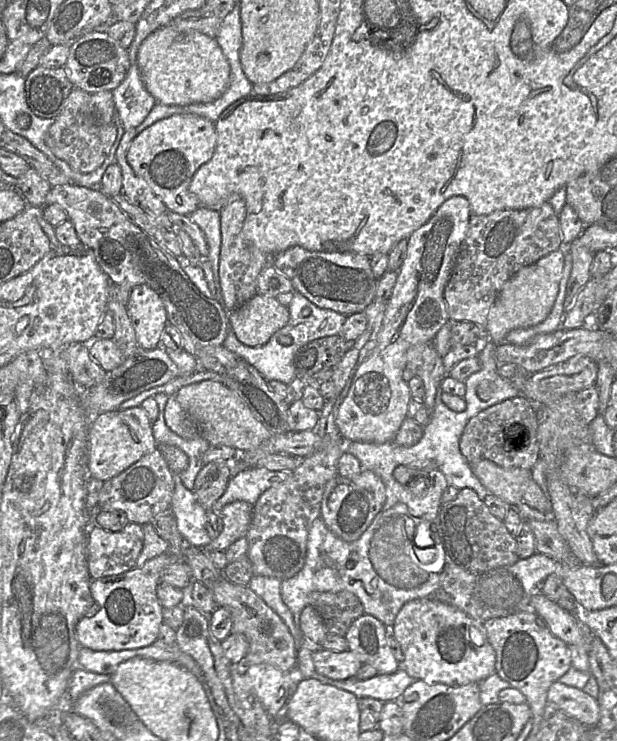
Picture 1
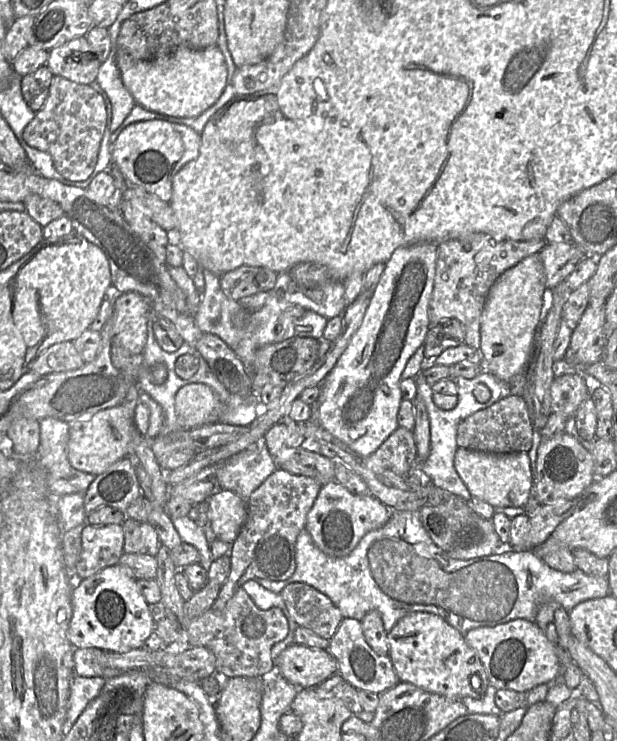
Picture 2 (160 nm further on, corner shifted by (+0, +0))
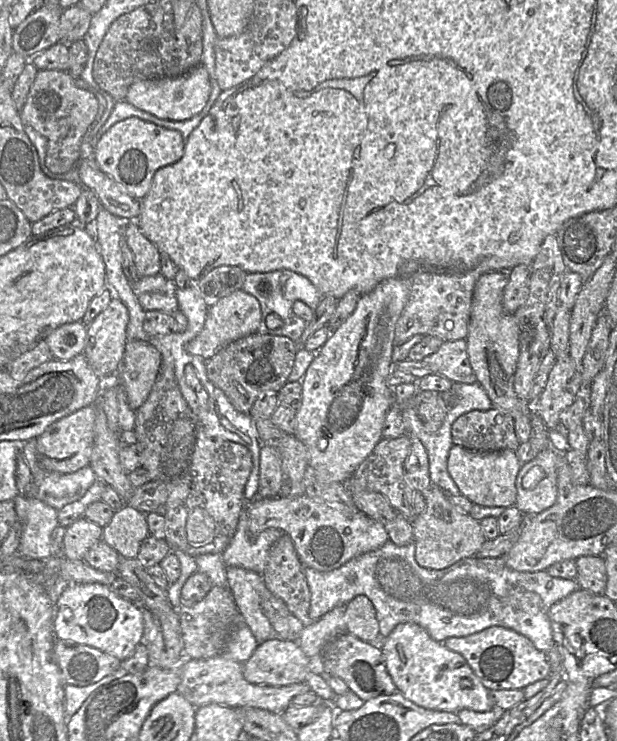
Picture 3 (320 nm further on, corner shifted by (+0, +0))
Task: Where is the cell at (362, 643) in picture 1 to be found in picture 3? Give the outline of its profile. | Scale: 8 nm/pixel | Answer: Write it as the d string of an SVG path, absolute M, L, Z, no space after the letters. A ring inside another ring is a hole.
M346 631L325 644L321 650L320 659L321 670L324 670L325 674L334 675L343 680L349 690L364 702L380 695L391 695L397 691L386 669L380 647Z

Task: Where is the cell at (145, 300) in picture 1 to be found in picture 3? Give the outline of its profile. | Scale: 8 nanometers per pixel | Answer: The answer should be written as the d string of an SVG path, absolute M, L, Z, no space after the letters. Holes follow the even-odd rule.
M113 296L109 305L88 326L82 354L100 377L116 374L121 366L127 343L129 314L124 303Z

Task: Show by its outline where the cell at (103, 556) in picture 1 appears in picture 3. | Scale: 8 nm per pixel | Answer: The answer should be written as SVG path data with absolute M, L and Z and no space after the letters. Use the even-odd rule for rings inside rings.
M82 517L66 528L61 554L70 560L83 560L85 553L102 540L102 534L103 527Z

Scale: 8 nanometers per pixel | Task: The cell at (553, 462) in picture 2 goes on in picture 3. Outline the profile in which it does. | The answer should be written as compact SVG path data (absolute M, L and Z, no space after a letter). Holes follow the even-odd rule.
M549 445L524 464L516 477L515 506L526 516L535 515L554 505L558 495L557 469L567 451Z

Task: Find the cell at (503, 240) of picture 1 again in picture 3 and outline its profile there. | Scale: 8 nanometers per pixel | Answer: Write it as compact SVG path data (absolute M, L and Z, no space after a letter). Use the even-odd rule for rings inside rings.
M496 257L483 258L473 269L466 272L419 272L412 275L409 278L408 299L395 328L395 344L401 345L415 335L432 335L442 339L443 341L465 340L468 334L474 286L483 274L503 270L501 260L502 259Z

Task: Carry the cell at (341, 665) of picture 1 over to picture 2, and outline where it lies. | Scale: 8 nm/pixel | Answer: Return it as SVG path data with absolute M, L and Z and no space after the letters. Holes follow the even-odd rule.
M293 643L275 659L276 672L299 689L314 688L337 673L337 662L327 651Z

